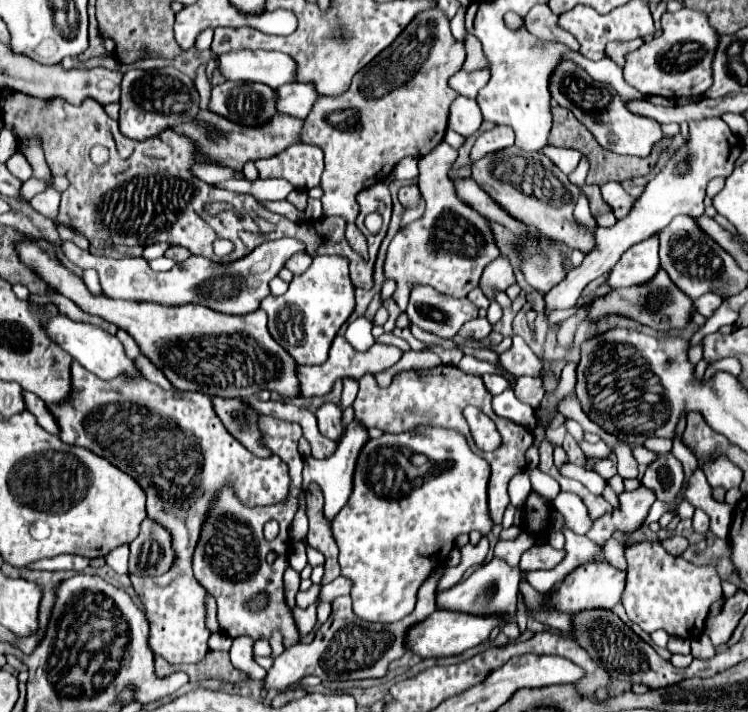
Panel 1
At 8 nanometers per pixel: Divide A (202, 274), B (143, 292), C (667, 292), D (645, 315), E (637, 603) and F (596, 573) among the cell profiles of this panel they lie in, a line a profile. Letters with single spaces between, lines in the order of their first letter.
A B
C D
E
F

